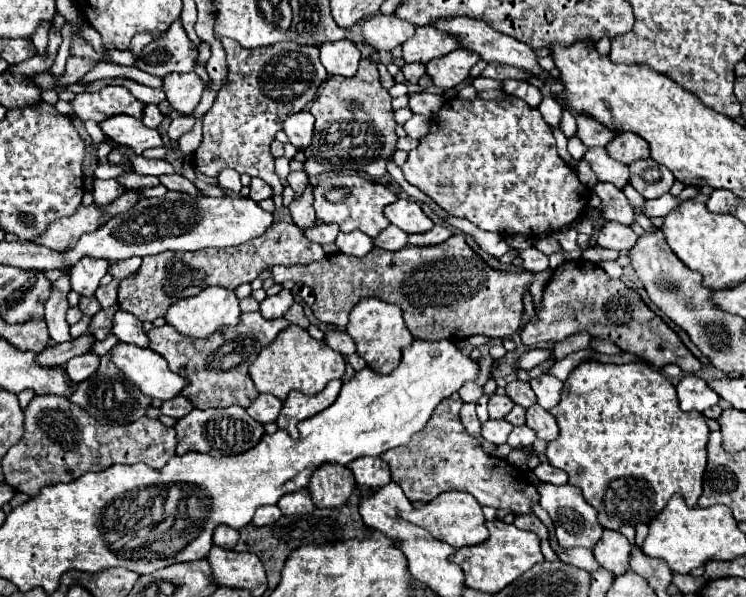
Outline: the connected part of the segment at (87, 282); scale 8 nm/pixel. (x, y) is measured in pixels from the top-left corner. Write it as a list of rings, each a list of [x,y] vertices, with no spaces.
[[[81,258],[73,270],[69,270],[71,288],[81,296],[93,296],[99,288],[101,278],[107,274],[109,262],[97,260],[97,258]]]

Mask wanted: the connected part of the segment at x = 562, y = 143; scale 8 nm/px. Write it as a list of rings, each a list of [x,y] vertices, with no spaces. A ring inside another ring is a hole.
[[[553,128],[553,136],[557,140],[557,152],[559,156],[565,160],[565,162],[571,162],[571,154],[567,152],[567,136],[559,130],[559,128]]]

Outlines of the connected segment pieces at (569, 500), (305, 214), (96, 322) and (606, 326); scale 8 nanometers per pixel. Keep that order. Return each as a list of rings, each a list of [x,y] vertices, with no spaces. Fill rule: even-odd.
[[[539,482],[535,488],[541,496],[541,508],[545,508],[549,512],[549,516],[555,524],[559,544],[563,548],[573,548],[573,546],[593,548],[595,542],[601,538],[603,528],[597,524],[597,512],[593,510],[593,506],[589,506],[581,498],[581,490],[577,486],[571,486],[571,484],[555,486],[555,484],[549,484],[549,482]]]
[[[311,182],[305,188],[305,192],[291,202],[289,212],[293,216],[293,222],[299,228],[311,228],[313,226],[317,216],[315,216],[315,210],[313,210],[313,184]]]
[[[113,306],[113,308],[107,308],[107,310],[99,310],[97,316],[93,316],[93,320],[91,320],[91,324],[89,324],[89,328],[87,328],[87,332],[83,336],[91,336],[93,338],[95,330],[111,328],[111,320],[113,320],[113,314],[117,312],[117,308],[119,306]]]
[[[587,260],[563,262],[543,290],[541,310],[537,322],[529,320],[521,328],[521,342],[535,346],[541,342],[563,342],[573,334],[587,332],[591,338],[615,342],[623,352],[631,352],[647,360],[647,364],[661,370],[667,364],[677,364],[683,372],[695,374],[703,370],[703,362],[697,360],[679,336],[641,300],[641,296],[627,288],[621,280],[613,280],[599,264]]]

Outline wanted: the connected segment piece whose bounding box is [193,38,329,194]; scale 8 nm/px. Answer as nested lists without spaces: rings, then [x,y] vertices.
[[[229,38],[219,40],[227,54],[229,76],[215,104],[203,116],[203,140],[193,152],[193,166],[207,176],[217,176],[223,168],[259,176],[273,188],[273,194],[283,194],[283,186],[275,176],[275,158],[269,152],[269,144],[281,130],[285,118],[303,110],[315,98],[319,84],[329,76],[319,60],[319,48],[279,42],[247,50],[237,46],[237,42],[229,42]]]

